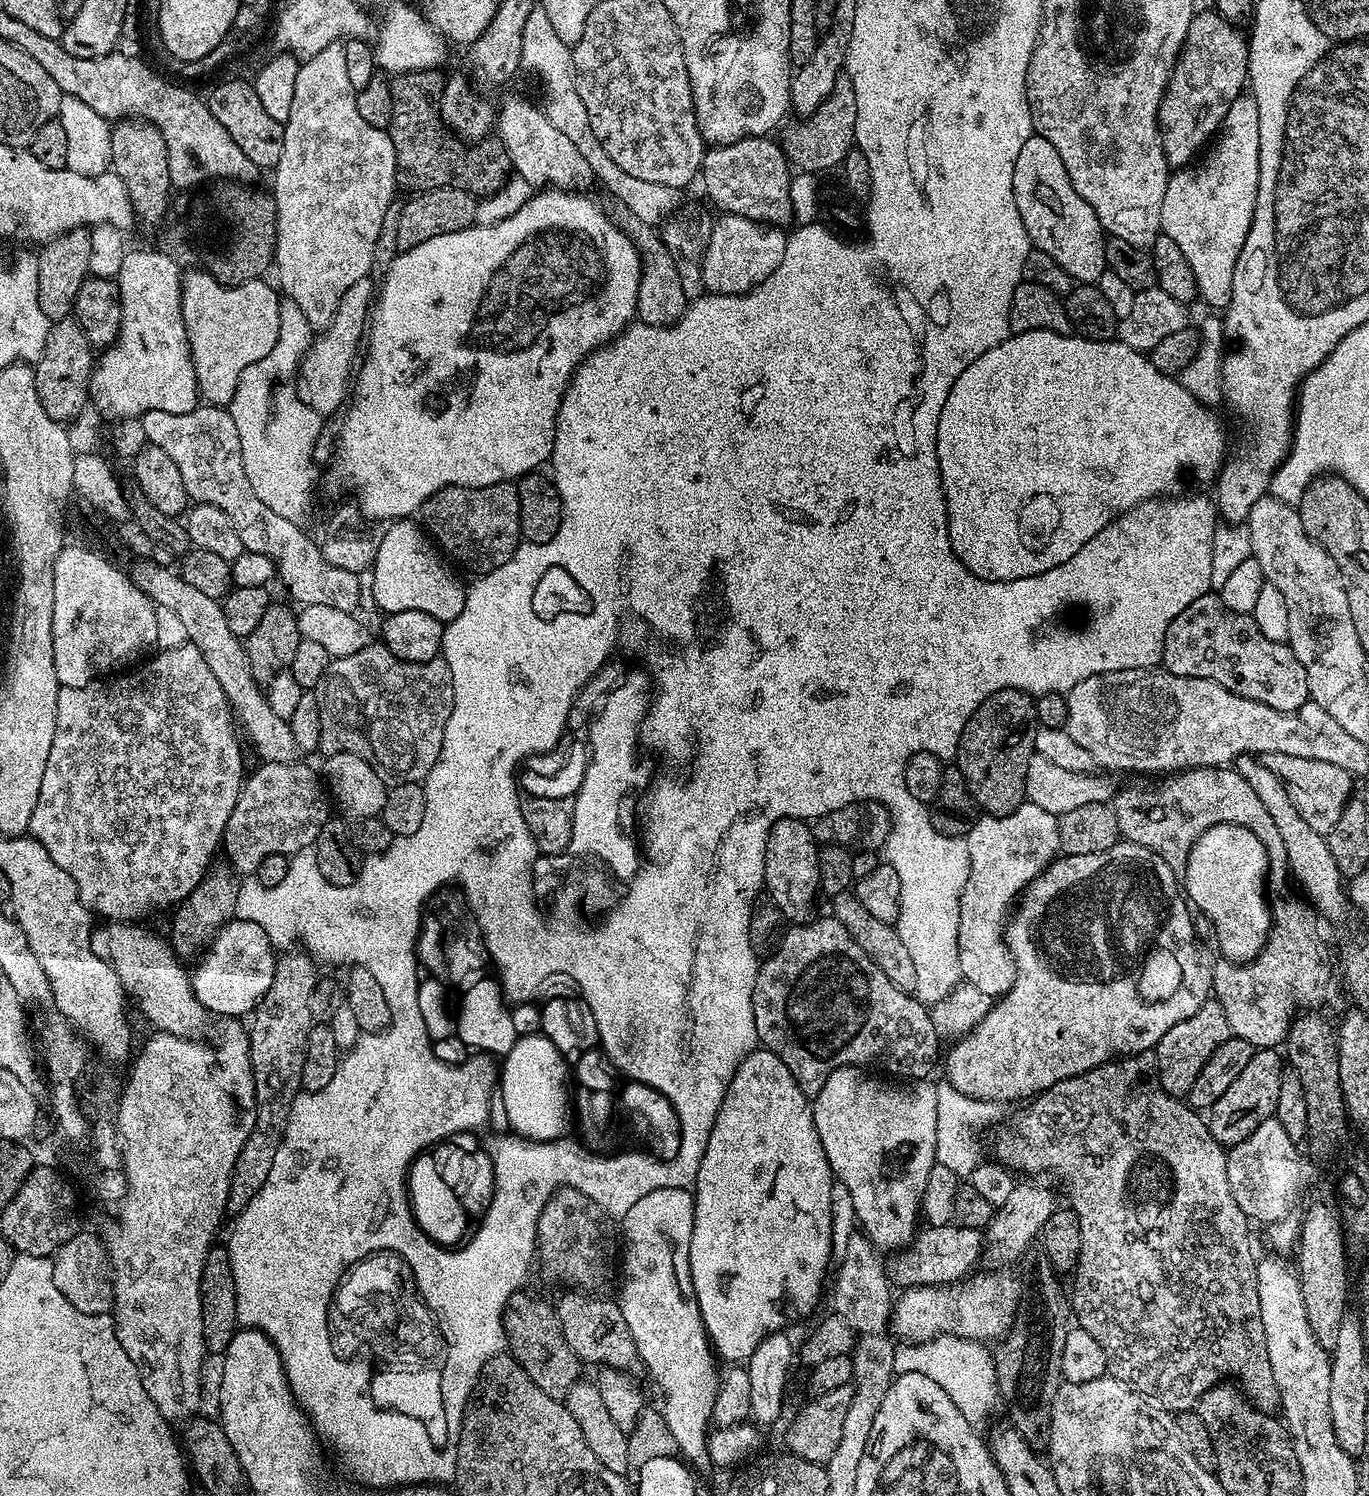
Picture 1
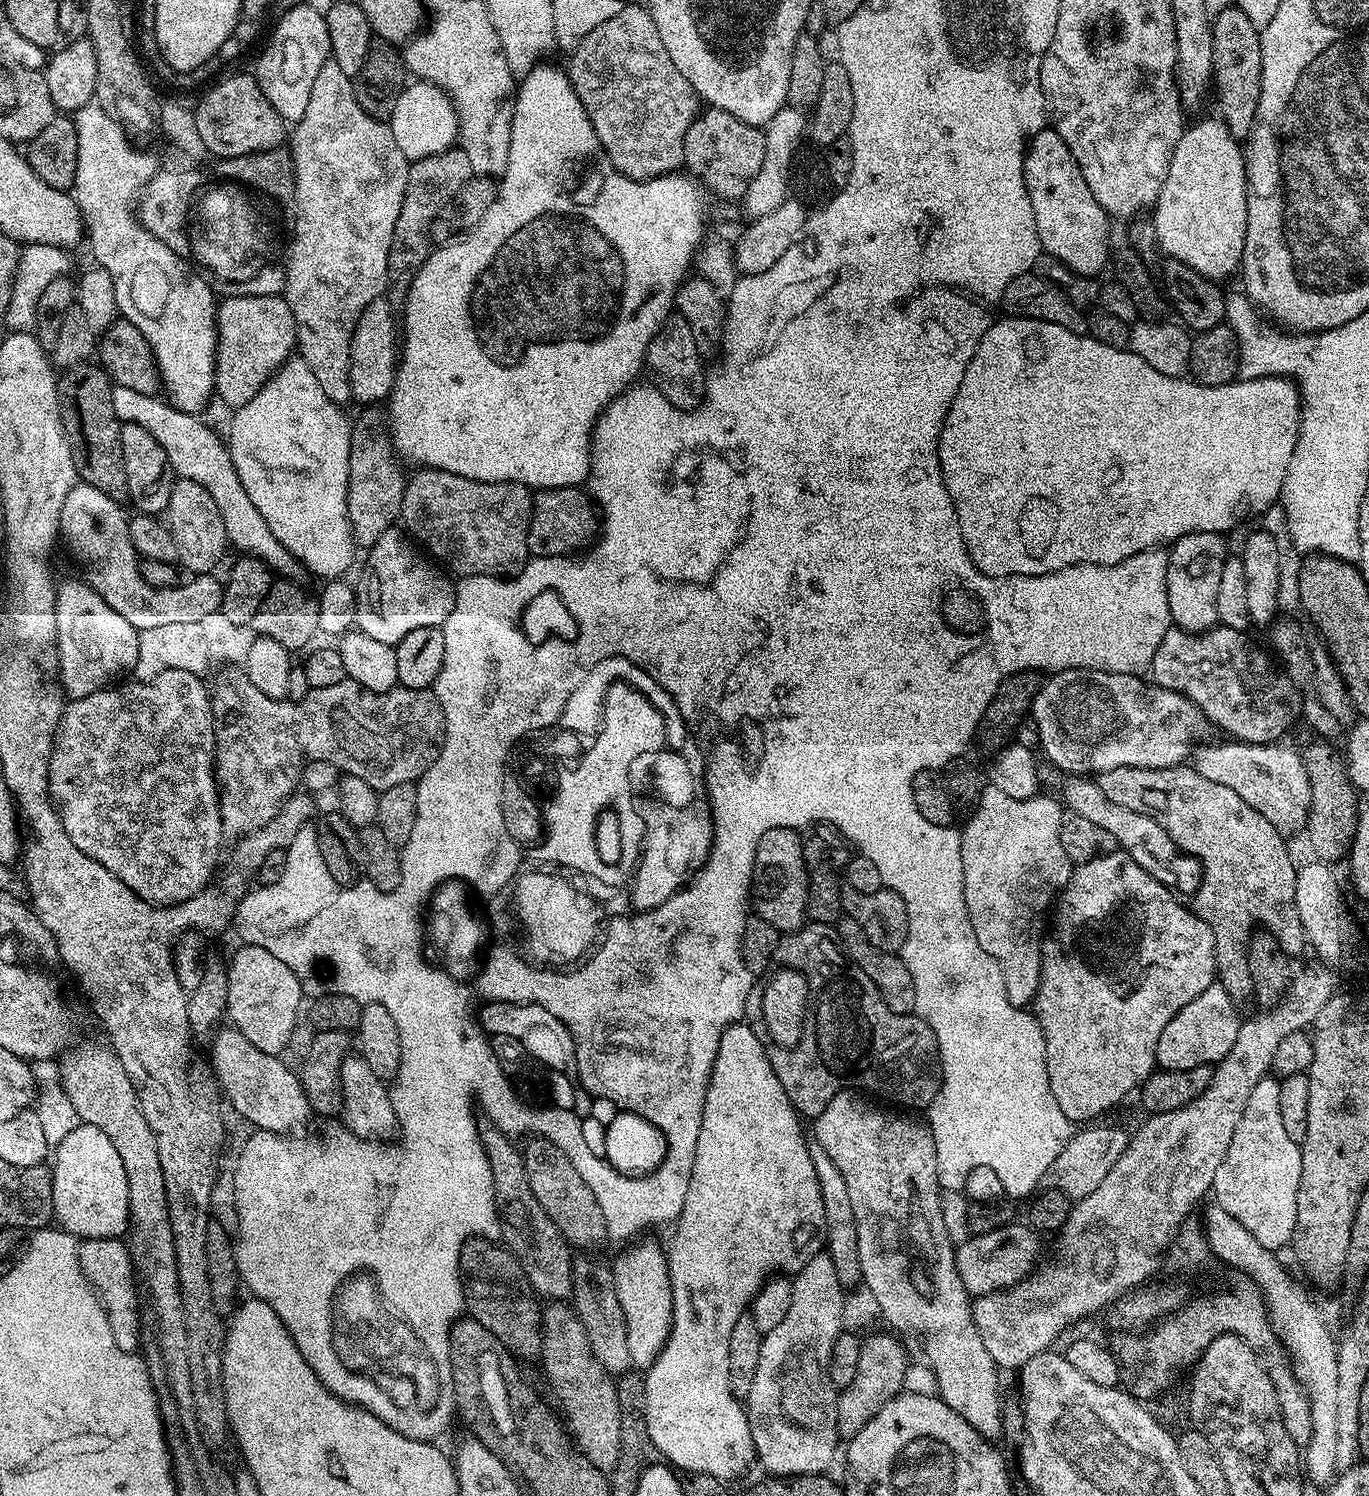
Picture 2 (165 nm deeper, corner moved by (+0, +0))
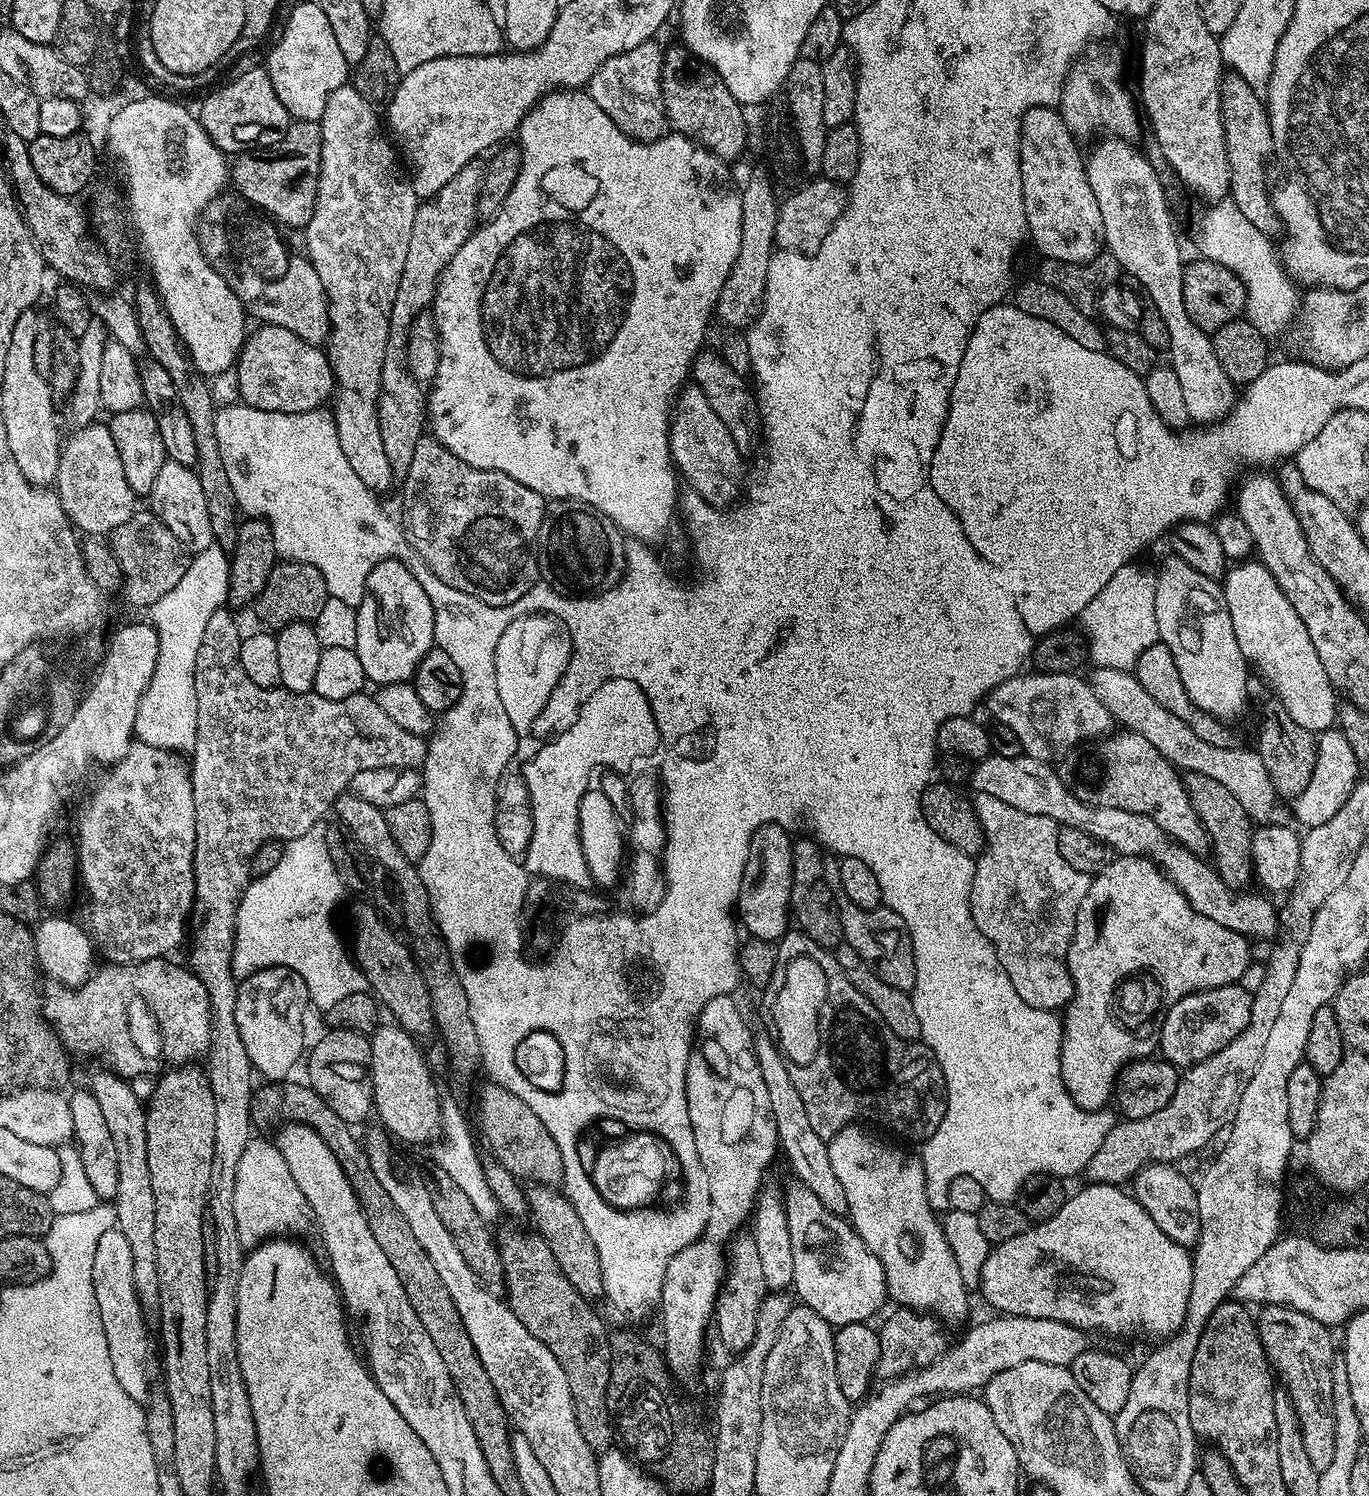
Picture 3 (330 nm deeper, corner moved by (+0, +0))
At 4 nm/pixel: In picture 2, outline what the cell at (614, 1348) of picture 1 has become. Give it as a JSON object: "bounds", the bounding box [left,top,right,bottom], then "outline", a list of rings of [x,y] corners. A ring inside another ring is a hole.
{"bounds":[480,1126,574,1302],"outline":[[[486,1126],[480,1128],[480,1144],[484,1147],[486,1154],[486,1162],[490,1166],[490,1178],[494,1186],[494,1198],[496,1206],[502,1210],[505,1221],[508,1223],[508,1231],[506,1233],[508,1248],[514,1250],[519,1255],[522,1262],[522,1269],[530,1270],[530,1279],[532,1281],[532,1290],[537,1297],[545,1298],[552,1302],[564,1302],[573,1295],[572,1286],[572,1261],[574,1252],[566,1243],[564,1235],[560,1232],[558,1226],[554,1226],[554,1222],[546,1214],[546,1210],[542,1210],[538,1198],[534,1198],[534,1192],[530,1190],[530,1182],[524,1179],[524,1175],[519,1168],[520,1160],[517,1155],[520,1152],[513,1152],[513,1147],[509,1147],[509,1136],[495,1126]]]}

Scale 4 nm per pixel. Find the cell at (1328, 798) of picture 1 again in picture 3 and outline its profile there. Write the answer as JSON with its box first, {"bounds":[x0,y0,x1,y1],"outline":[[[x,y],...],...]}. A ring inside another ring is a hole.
{"bounds":[1090,668,1278,822],"outline":[[[1096,668],[1093,673],[1090,676],[1092,688],[1108,707],[1108,712],[1117,725],[1124,724],[1120,726],[1127,731],[1142,734],[1142,738],[1146,738],[1146,742],[1150,742],[1150,746],[1154,746],[1158,754],[1172,761],[1177,769],[1206,774],[1206,778],[1214,778],[1214,782],[1226,786],[1226,790],[1230,790],[1230,794],[1234,794],[1234,798],[1242,802],[1242,810],[1246,810],[1246,814],[1254,822],[1268,822],[1273,819],[1272,811],[1278,805],[1278,797],[1266,772],[1265,763],[1256,750],[1251,747],[1210,746],[1210,742],[1198,738],[1198,734],[1194,734],[1194,730],[1190,730],[1190,726],[1186,726],[1186,722],[1182,722],[1178,714],[1170,714],[1170,710],[1166,710],[1162,702],[1154,702],[1154,698],[1146,694],[1146,690],[1131,671]]]}

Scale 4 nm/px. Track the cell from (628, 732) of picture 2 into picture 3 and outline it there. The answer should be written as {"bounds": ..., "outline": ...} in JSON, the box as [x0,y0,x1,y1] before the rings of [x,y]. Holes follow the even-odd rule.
{"bounds":[528,678,660,884],"outline":[[[613,678],[606,681],[586,702],[581,704],[575,720],[565,727],[564,733],[552,748],[544,748],[532,764],[528,764],[528,784],[532,784],[532,800],[536,800],[536,840],[532,840],[532,852],[528,852],[528,864],[536,868],[536,872],[548,872],[548,876],[560,876],[560,880],[572,880],[572,884],[588,884],[588,872],[592,868],[584,868],[584,856],[580,856],[580,844],[576,844],[576,824],[578,822],[578,809],[580,792],[588,789],[590,777],[588,768],[592,764],[616,764],[616,768],[624,768],[632,756],[640,756],[640,752],[648,752],[660,731],[656,728],[656,719],[652,713],[650,702],[638,686],[630,678]]]}

